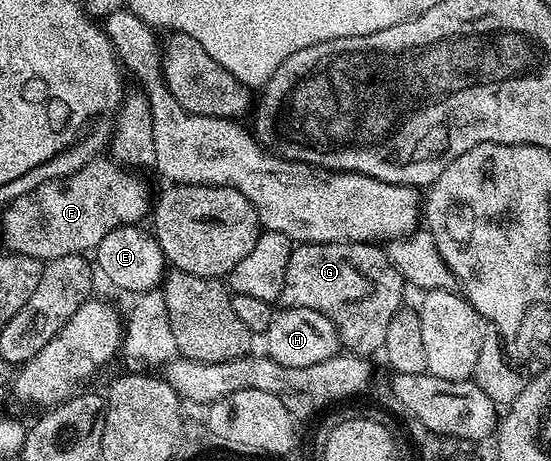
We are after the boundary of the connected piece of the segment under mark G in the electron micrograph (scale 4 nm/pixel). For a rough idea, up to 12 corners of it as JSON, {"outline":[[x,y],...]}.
{"outline":[[305,243],[281,303],[382,352],[405,280],[373,243]]}

